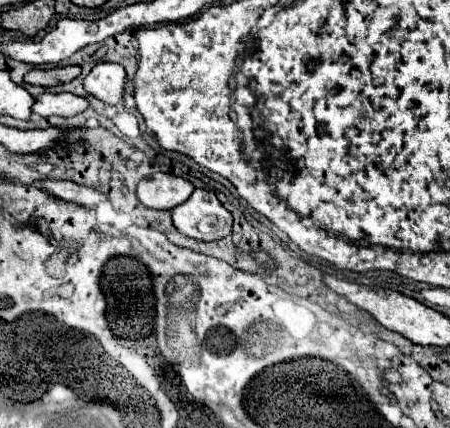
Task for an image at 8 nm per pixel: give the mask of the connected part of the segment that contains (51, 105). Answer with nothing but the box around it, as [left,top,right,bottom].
[32,94,88,118]

